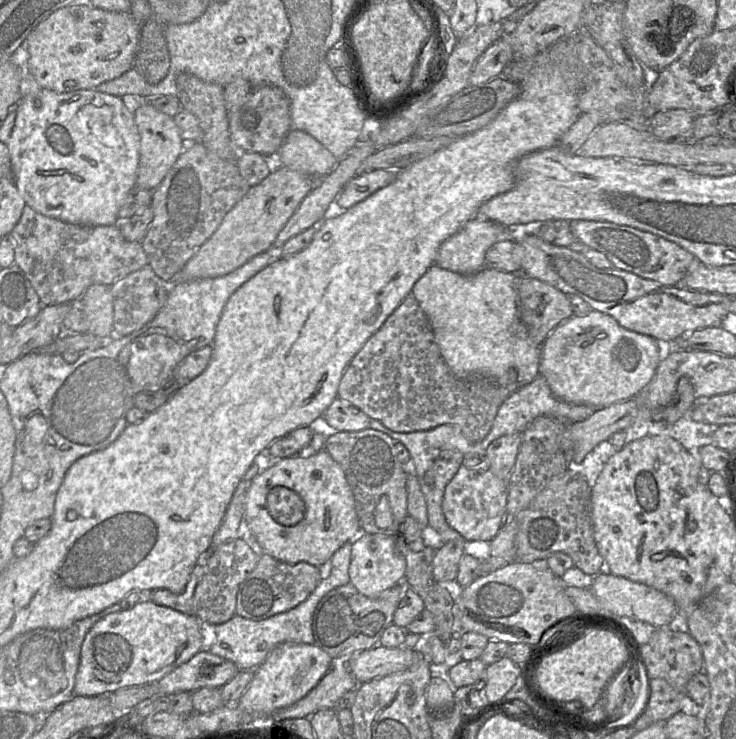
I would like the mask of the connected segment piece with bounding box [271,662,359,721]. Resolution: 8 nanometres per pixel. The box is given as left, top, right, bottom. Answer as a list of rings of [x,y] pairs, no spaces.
[[[334,662],[331,669],[306,696],[288,707],[275,710],[271,714],[271,719],[281,721],[309,718],[319,710],[335,709],[338,700],[346,692],[356,690],[358,685],[347,663]]]

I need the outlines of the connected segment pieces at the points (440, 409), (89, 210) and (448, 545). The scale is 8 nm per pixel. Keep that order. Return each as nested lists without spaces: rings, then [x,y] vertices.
[[[410,293],[398,307],[390,314],[384,324],[376,331],[358,351],[358,353],[350,361],[345,369],[338,387],[338,397],[351,402],[354,406],[362,410],[370,418],[380,421],[385,427],[401,433],[414,431],[424,431],[435,428],[443,424],[454,424],[461,428],[463,435],[471,442],[479,442],[483,440],[489,433],[497,412],[503,402],[511,395],[511,392],[501,386],[497,381],[488,377],[477,377],[468,379],[457,378],[444,362],[439,347],[435,341],[434,334],[430,322],[420,307],[417,299]]]
[[[42,88],[36,94],[21,97],[16,104],[15,123],[7,145],[10,153],[15,185],[26,205],[42,215],[56,218],[71,224],[87,226],[118,225],[119,209],[124,203],[129,191],[136,184],[140,153],[140,135],[134,121],[134,113],[127,109],[121,97],[92,89],[58,93]]]
[[[455,539],[447,541],[435,551],[433,557],[433,577],[439,583],[456,579],[459,562],[465,554],[464,545],[466,540]]]

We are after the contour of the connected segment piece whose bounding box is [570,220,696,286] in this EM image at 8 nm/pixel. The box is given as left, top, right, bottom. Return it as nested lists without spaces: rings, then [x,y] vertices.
[[[572,220],[570,228],[578,241],[603,253],[614,268],[665,286],[677,285],[696,264],[696,257],[676,243],[634,227],[605,221]]]

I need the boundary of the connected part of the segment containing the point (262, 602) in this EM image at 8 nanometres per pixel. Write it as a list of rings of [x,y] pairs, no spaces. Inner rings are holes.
[[[262,553],[255,569],[239,586],[235,614],[251,620],[263,620],[288,611],[303,602],[321,579],[318,566],[306,562],[289,564]]]

